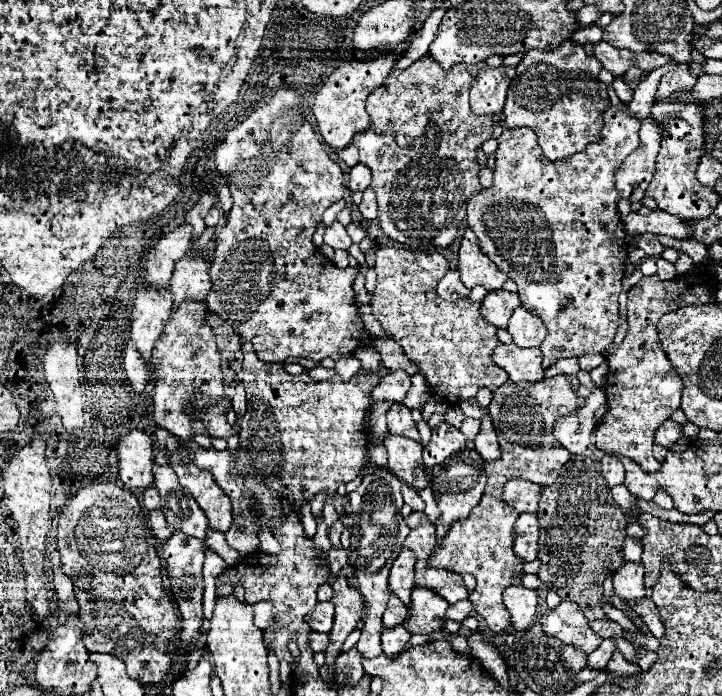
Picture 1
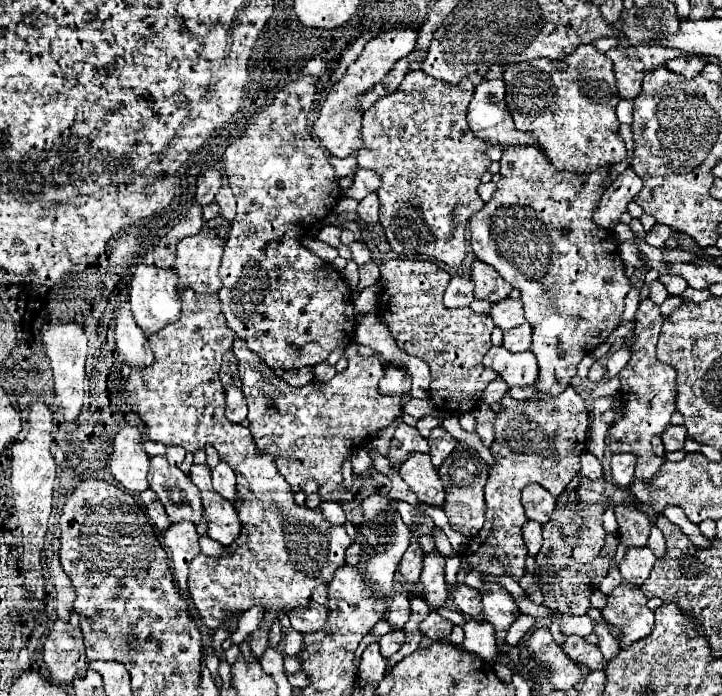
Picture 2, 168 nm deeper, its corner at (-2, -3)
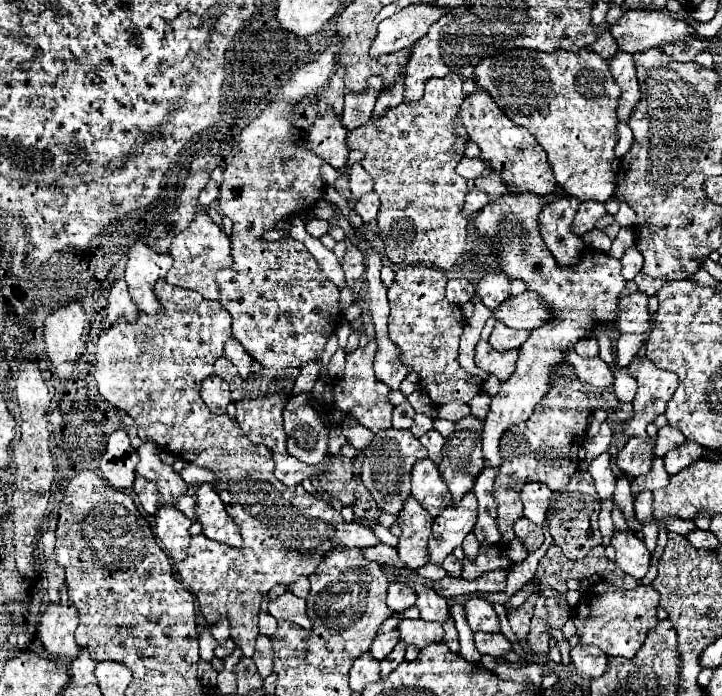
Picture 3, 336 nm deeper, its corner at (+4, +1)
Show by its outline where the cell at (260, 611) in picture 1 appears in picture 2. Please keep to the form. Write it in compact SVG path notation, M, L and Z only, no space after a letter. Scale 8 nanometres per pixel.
M252 606L250 608L250 614L242 614L240 624L238 624L238 630L232 636L232 642L234 644L242 644L242 640L246 638L246 634L254 632L260 626L264 614L266 614L266 610L264 608L258 608L258 606Z

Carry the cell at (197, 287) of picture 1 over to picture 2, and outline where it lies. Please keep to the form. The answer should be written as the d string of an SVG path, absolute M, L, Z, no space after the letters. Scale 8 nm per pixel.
M202 230L178 242L174 270L178 274L178 292L192 288L194 292L214 294L220 290L220 258L222 240L214 230Z

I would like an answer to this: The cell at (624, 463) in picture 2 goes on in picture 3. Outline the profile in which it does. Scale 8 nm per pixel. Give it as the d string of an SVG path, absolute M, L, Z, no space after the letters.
M630 438L628 444L618 452L616 466L626 476L636 478L652 470L652 460L654 460L654 444L650 440Z

